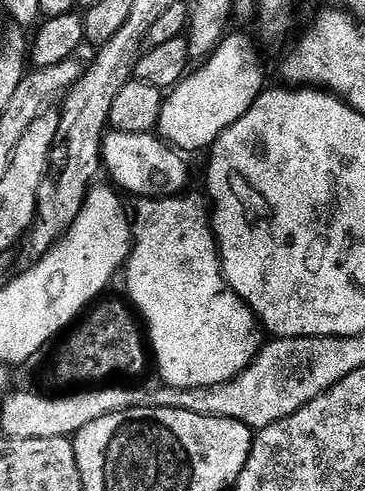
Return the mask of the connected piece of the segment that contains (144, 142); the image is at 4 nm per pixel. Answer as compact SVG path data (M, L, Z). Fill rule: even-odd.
M121 130L105 133L102 151L103 169L106 174L108 170L109 176L113 178L111 181L125 195L136 194L137 199L175 198L183 195L189 189L188 166L183 158L185 155L175 154L163 141L167 142L155 133L127 134Z

